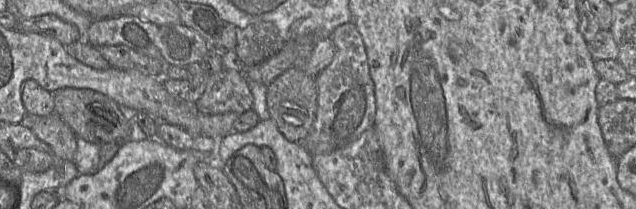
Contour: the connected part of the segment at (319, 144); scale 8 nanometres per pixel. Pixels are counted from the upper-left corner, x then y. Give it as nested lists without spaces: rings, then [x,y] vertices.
[[[354,22],[339,25],[331,34],[335,45],[332,62],[315,78],[318,106],[307,136],[297,143],[312,156],[328,154],[355,142],[376,121],[375,85],[371,78],[366,47]]]

